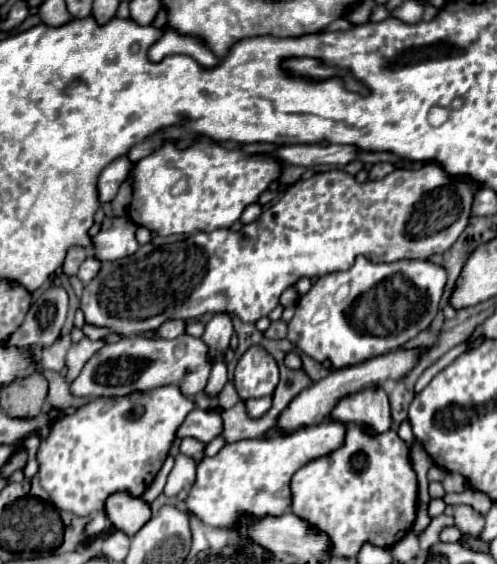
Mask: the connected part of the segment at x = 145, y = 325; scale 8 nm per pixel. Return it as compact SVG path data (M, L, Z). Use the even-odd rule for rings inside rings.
M434 162L418 170L398 168L386 178L366 182L356 182L352 174L338 168L328 170L308 180L298 180L270 210L262 212L256 222L242 226L238 232L228 228L196 232L168 246L148 242L128 258L104 262L90 286L84 284L80 310L88 324L108 326L122 336L134 336L144 330L156 332L166 318L198 320L204 314L222 312L254 324L262 316L268 316L278 306L280 294L302 276L320 278L330 272L348 270L360 254L372 262L394 262L400 258L430 258L432 254L446 252L472 220L472 198L474 192L468 180L444 174Z

